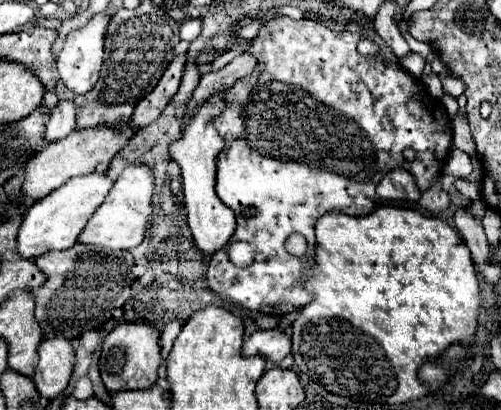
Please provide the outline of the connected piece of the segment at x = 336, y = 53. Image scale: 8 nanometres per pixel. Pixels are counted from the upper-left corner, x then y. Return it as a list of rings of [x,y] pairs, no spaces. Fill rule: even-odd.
[[[287,16],[263,20],[259,34],[253,40],[235,38],[241,28],[243,22],[239,20],[229,30],[217,34],[203,54],[221,56],[229,50],[233,40],[233,44],[247,44],[245,52],[257,60],[251,76],[241,78],[233,84],[233,88],[221,94],[223,112],[213,120],[215,130],[225,138],[225,148],[217,156],[215,190],[221,202],[227,204],[237,216],[233,242],[253,244],[255,260],[247,268],[237,268],[229,262],[226,248],[223,248],[209,262],[207,284],[217,296],[227,298],[241,308],[285,316],[311,302],[311,294],[299,286],[299,276],[307,268],[309,258],[313,258],[315,220],[329,210],[339,210],[351,216],[373,212],[377,200],[375,186],[389,170],[397,166],[407,168],[417,178],[421,192],[427,190],[427,186],[431,186],[431,182],[443,172],[451,146],[451,120],[441,102],[427,92],[425,84],[413,80],[397,66],[397,58],[371,28],[361,34],[335,34],[315,20],[293,20]],[[363,38],[369,38],[379,46],[377,56],[361,56],[357,52],[357,42]],[[383,60],[391,60],[393,66],[385,66]],[[405,148],[415,150],[415,160],[409,162],[403,158]],[[293,232],[305,236],[309,246],[307,254],[301,258],[291,256],[285,250],[285,240]]]

